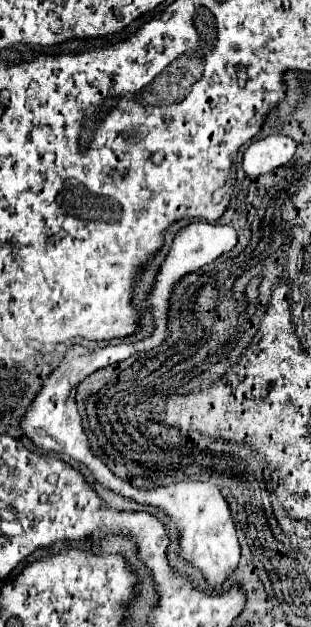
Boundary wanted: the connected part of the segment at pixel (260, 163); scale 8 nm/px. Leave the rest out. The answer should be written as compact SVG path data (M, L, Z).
M273 134L253 142L243 154L243 170L247 176L261 176L279 166L285 166L295 154L295 140Z

